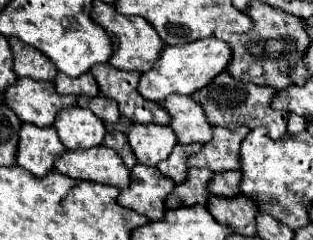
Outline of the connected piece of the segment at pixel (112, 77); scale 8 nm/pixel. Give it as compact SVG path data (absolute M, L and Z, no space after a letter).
M106 62L106 64L92 66L90 74L96 78L100 94L118 102L118 110L122 116L126 116L134 122L136 108L146 108L152 114L154 124L168 124L168 112L162 110L162 106L158 102L146 100L138 94L138 90L136 90L138 80L140 80L138 72L116 70L114 66L110 66Z

